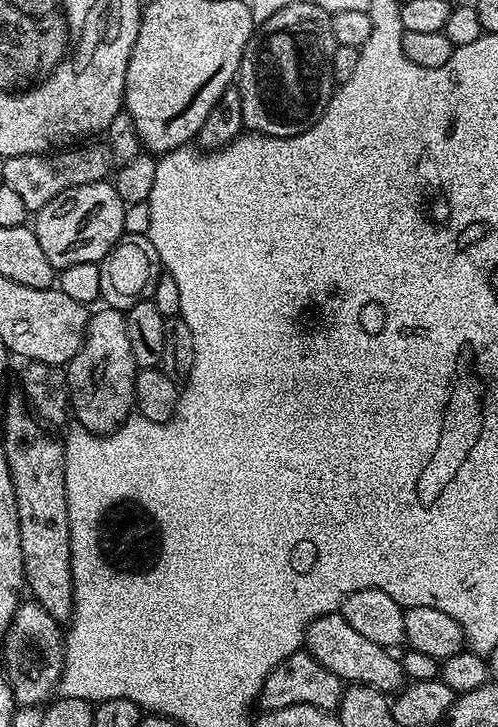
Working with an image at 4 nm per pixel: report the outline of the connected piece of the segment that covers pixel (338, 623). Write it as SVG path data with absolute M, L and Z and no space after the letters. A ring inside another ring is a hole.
M339 611L331 612L329 616L319 616L317 620L311 620L302 637L306 645L306 651L326 670L330 670L339 676L344 682L359 682L377 688L379 692L392 694L405 683L401 661L387 647L378 645L370 638L362 638Z

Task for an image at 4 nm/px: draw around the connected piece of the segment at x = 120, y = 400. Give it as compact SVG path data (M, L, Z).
M104 308L101 312L93 311L88 317L88 329L84 335L78 354L66 365L66 387L71 411L75 423L94 432L98 436L106 436L116 431L129 416L133 415L136 404L136 373L134 354L130 354L130 337L126 335L126 318L121 309Z

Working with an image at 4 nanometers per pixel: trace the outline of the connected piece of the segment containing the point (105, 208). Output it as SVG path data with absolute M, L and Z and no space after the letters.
M107 179L90 182L82 186L74 186L70 190L62 190L56 198L50 198L41 208L34 212L34 231L38 238L38 246L50 258L53 269L59 270L66 266L74 266L78 262L100 262L112 251L120 237L125 235L124 210L126 205L114 190L114 186Z

